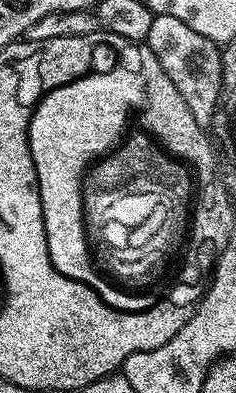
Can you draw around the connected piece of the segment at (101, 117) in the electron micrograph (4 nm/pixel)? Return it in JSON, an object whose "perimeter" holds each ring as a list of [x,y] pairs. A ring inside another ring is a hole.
{"perimeter":[[[108,34],[107,44],[115,53],[113,66],[101,74],[89,72],[83,78],[49,90],[37,102],[28,125],[30,152],[42,200],[48,255],[62,276],[76,274],[74,280],[78,281],[88,278],[88,262],[93,259],[84,258],[84,247],[90,244],[90,239],[84,221],[82,179],[90,163],[109,153],[125,137],[131,110],[137,115],[154,114],[143,112],[150,106],[150,98],[182,98],[178,96],[178,88],[174,88],[174,80],[168,79],[166,84],[158,84],[156,80],[152,82],[152,70],[144,72],[138,64],[134,66],[138,72],[130,70],[130,64],[124,60],[132,48],[128,48],[130,44],[124,44],[124,38],[118,40],[117,34]],[[166,86],[170,86],[170,92],[166,92]]]}

